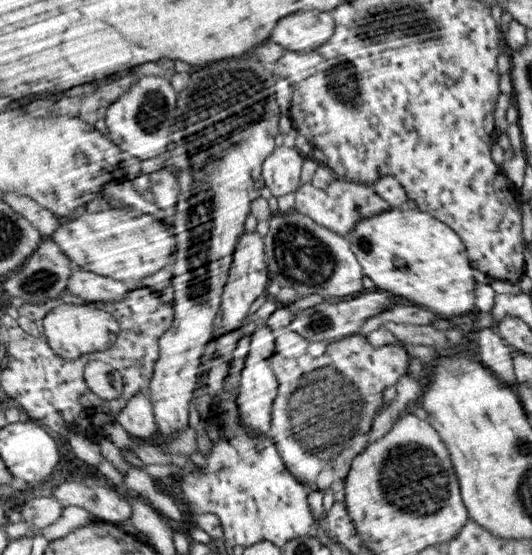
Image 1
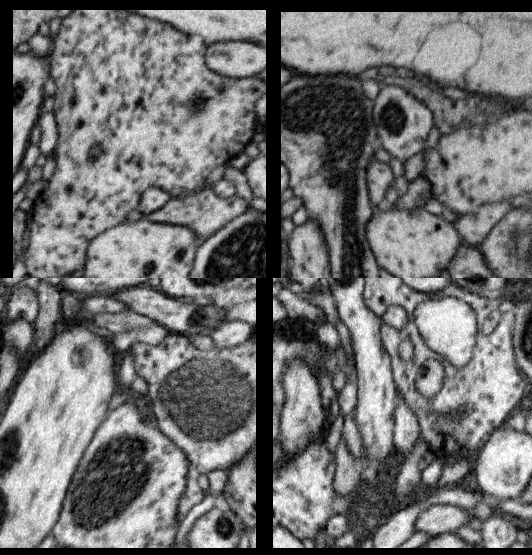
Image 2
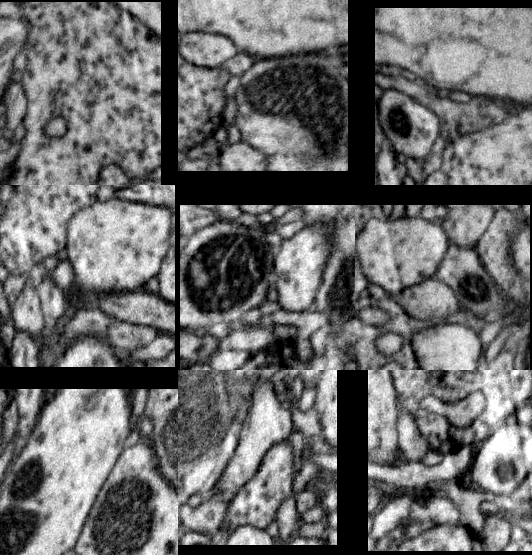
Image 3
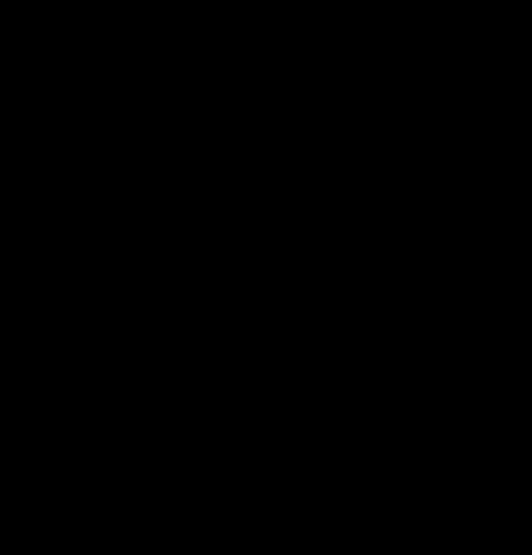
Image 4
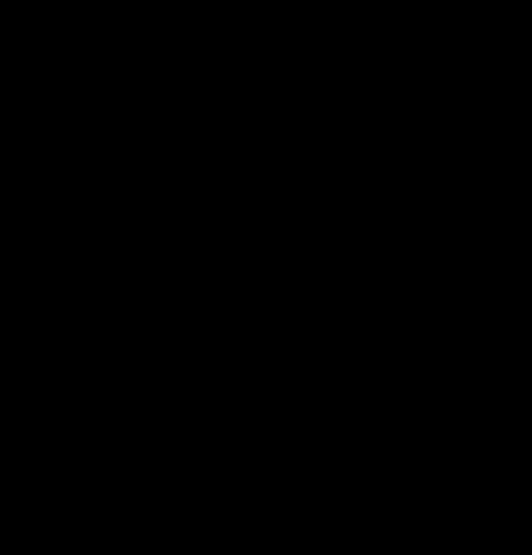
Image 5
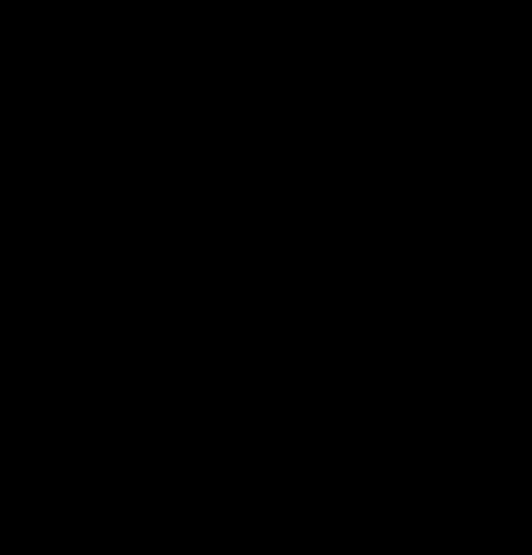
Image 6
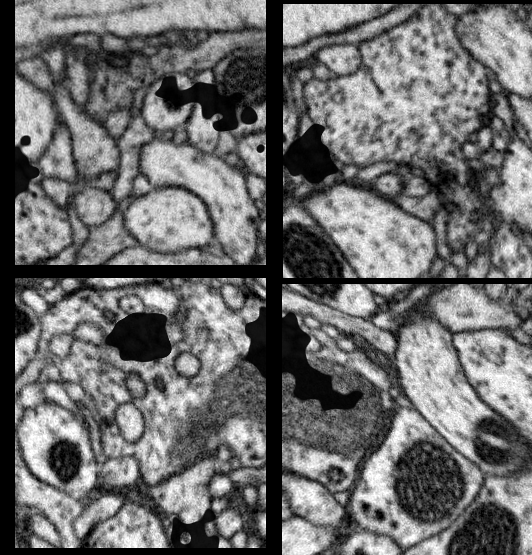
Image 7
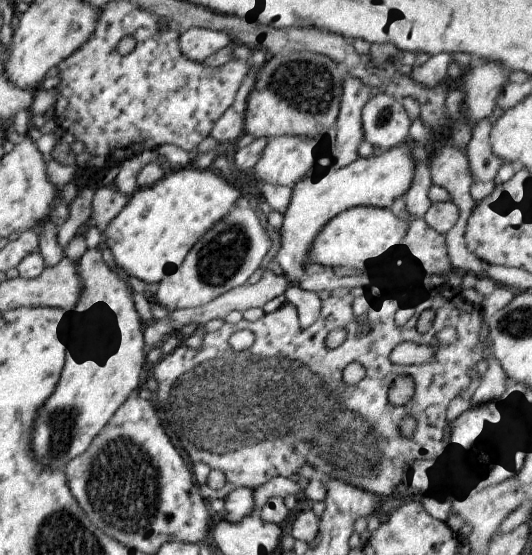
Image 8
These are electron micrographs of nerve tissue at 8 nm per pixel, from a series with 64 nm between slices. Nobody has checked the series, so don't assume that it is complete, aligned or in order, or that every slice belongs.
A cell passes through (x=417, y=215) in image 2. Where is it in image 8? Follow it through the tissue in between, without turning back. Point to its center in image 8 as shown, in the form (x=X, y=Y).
(x=360, y=237)

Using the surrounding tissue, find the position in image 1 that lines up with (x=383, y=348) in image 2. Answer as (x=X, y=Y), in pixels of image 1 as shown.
(x=159, y=363)

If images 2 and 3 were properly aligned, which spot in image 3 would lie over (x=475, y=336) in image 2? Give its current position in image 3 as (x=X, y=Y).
(x=479, y=360)

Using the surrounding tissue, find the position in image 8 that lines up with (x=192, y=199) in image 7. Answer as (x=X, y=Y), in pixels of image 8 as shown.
(x=348, y=217)

